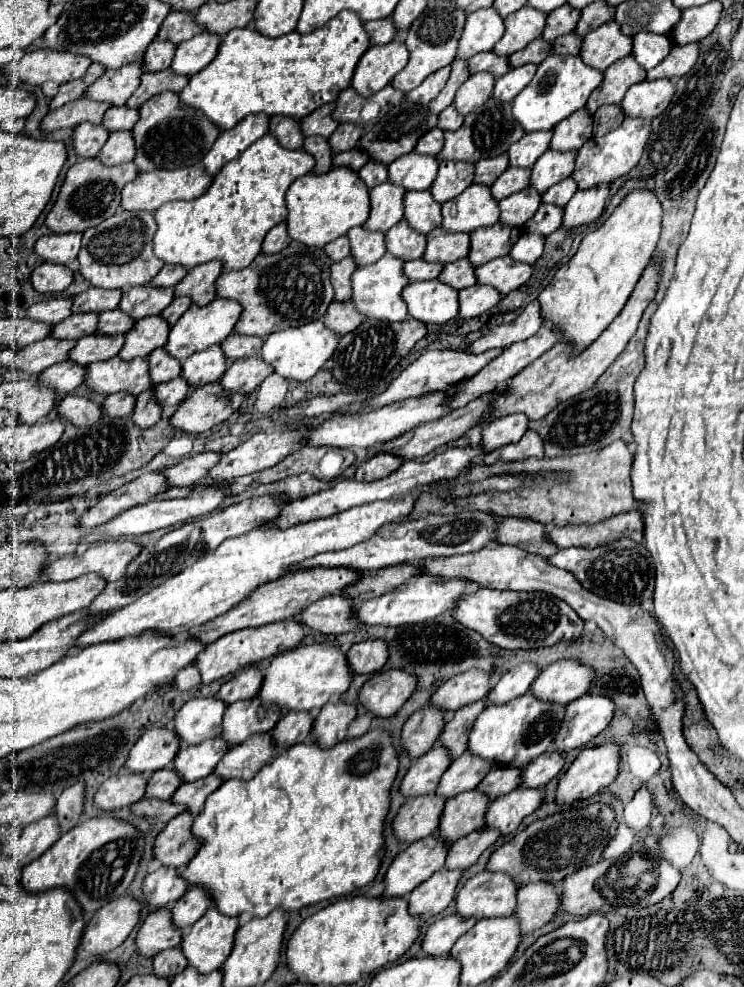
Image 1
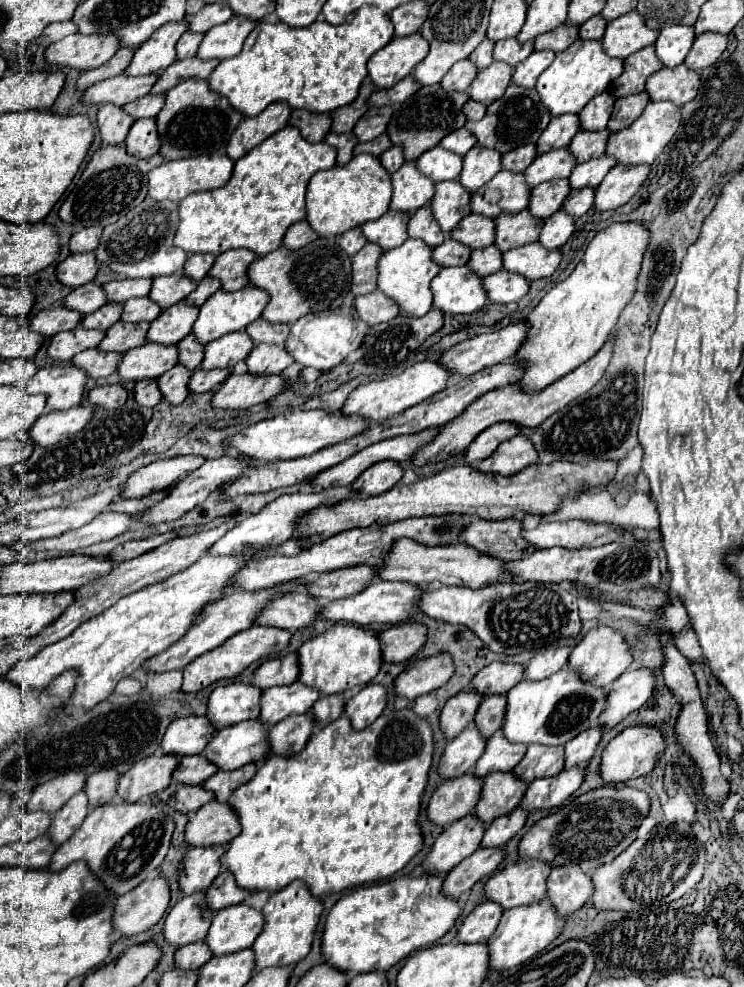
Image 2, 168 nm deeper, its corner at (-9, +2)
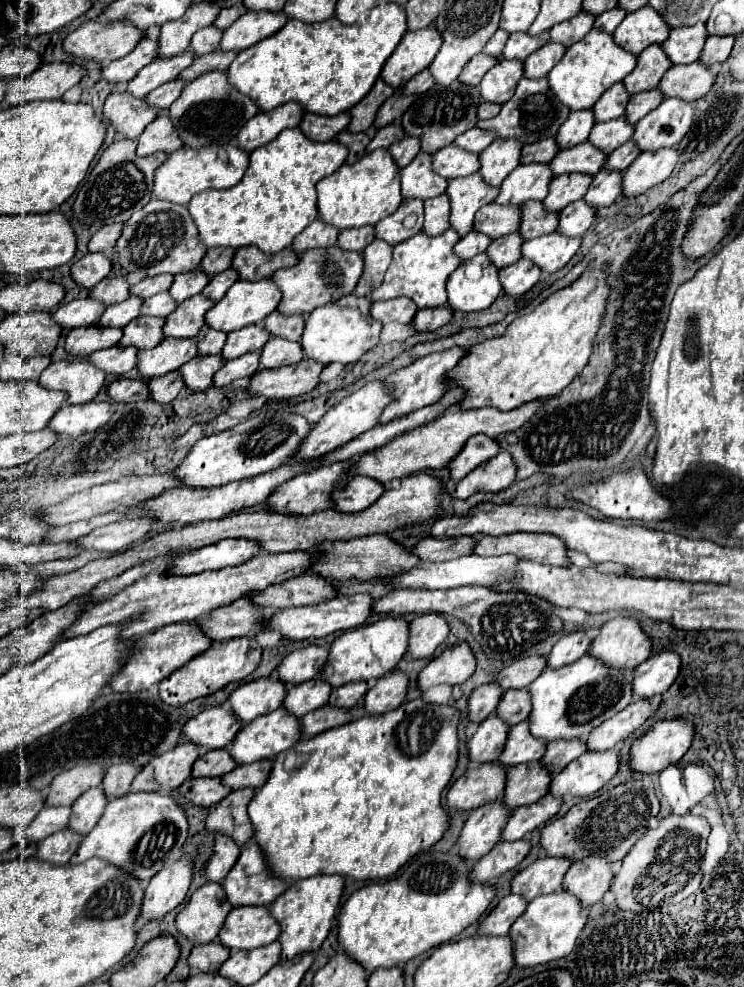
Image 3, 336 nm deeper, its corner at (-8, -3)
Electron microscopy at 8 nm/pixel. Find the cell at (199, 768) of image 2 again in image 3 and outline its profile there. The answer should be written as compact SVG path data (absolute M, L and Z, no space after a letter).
M223 749L203 751L193 763L193 777L223 777L225 773L235 769L235 761Z

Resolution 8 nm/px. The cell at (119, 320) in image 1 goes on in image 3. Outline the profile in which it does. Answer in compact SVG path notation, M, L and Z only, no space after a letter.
M157 293L155 297L149 297L143 301L139 315L149 315L149 317L167 317L169 313L175 311L175 301L167 293Z

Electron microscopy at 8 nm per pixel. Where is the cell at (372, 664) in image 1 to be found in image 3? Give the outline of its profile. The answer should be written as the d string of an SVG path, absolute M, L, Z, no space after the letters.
M427 613L409 621L409 645L407 657L425 659L431 657L433 651L445 641L449 633L449 625L441 615Z

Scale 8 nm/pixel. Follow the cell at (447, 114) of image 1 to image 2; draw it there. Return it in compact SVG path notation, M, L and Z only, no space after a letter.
M468 100L468 106L464 106L464 114L468 116L468 120L482 120L482 116L486 114L486 106L482 102Z

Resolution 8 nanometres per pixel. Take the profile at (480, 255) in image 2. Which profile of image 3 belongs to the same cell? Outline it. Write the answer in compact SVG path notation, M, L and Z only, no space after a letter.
M511 233L511 235L505 235L497 241L493 241L489 247L487 247L487 257L489 261L497 267L497 269L503 269L515 261L521 259L521 237L519 233Z

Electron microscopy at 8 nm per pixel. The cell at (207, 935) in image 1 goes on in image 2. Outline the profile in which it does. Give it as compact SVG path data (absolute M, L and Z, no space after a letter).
M248 904L228 906L216 912L206 944L214 956L232 954L244 948L250 948L264 928L262 912L254 910Z

